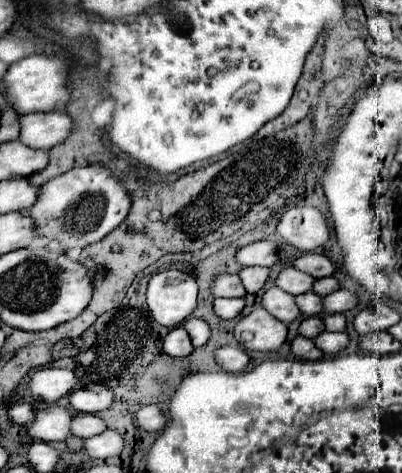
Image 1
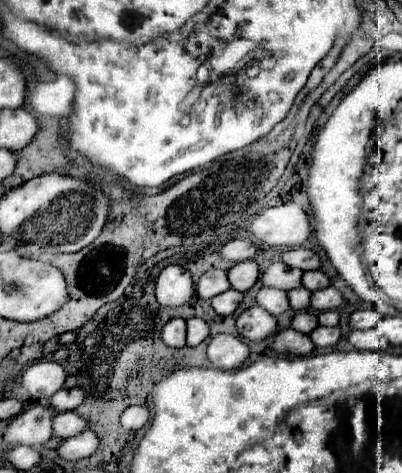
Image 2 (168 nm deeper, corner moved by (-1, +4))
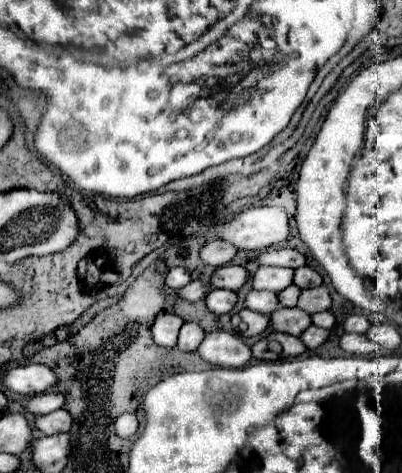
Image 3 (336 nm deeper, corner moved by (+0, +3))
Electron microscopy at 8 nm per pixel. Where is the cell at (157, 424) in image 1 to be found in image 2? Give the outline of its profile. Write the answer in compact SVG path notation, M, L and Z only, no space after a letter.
M130 406L124 410L124 414L120 416L120 424L126 430L140 430L150 418L150 412L146 406Z

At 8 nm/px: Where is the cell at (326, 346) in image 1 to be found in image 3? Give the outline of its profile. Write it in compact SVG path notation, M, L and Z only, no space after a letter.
M311 325L311 327L307 327L303 331L301 341L307 345L307 349L317 349L319 345L323 345L327 341L327 337L329 337L329 331L327 329L321 329L317 325Z

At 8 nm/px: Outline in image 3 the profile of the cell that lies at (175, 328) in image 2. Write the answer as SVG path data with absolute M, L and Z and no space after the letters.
M159 313L153 323L153 341L161 347L175 347L183 319L173 313Z

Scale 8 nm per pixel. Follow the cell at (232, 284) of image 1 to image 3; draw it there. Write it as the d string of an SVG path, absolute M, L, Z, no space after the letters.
M195 279L195 281L191 281L189 285L185 285L183 289L179 289L177 293L179 293L179 297L183 297L185 301L201 301L201 299L207 297L209 291L211 291L211 285L203 283L201 279Z

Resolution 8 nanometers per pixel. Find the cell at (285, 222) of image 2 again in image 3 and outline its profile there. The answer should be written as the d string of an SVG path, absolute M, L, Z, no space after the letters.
M253 207L231 223L217 227L217 233L221 239L237 245L237 249L259 251L287 241L291 225L283 207Z

